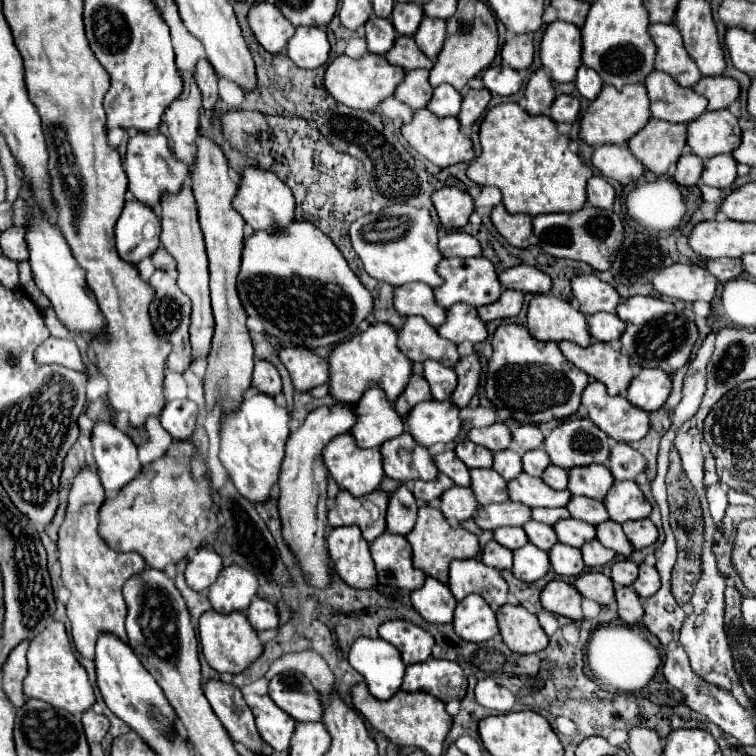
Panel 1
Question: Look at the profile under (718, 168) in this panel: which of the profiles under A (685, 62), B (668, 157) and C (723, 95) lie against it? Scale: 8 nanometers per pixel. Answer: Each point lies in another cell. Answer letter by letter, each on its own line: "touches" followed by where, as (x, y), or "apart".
A: apart
B: apart
C: apart

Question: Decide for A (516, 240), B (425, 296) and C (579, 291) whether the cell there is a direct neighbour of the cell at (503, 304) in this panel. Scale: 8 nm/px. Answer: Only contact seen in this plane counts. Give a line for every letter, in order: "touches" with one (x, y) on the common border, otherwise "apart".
A: apart
B: apart
C: apart

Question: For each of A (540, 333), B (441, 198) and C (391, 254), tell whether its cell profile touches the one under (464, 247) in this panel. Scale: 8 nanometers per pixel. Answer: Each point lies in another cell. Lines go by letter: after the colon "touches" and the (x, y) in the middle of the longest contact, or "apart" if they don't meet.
A: apart
B: touches (453, 230)
C: touches (437, 244)

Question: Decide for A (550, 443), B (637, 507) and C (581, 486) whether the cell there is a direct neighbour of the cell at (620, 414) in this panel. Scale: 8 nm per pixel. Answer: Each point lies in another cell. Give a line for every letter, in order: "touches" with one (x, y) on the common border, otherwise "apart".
A: touches (598, 427)
B: apart
C: apart

